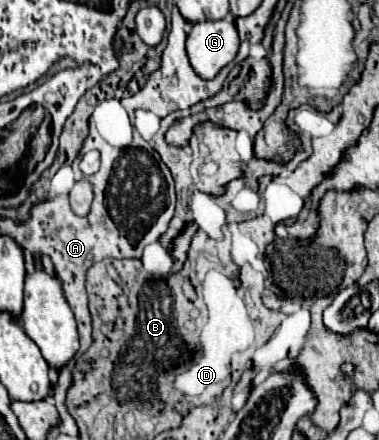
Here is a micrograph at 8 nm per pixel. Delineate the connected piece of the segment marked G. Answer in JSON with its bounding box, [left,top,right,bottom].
[186,19,238,79]

